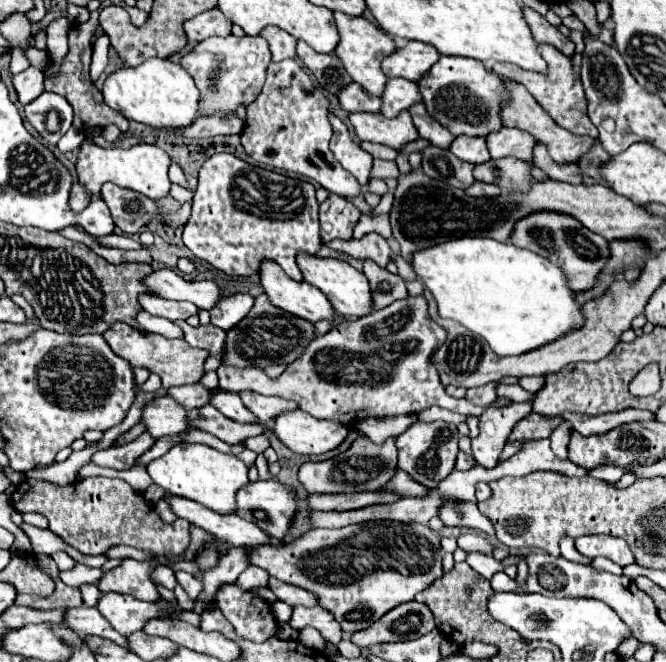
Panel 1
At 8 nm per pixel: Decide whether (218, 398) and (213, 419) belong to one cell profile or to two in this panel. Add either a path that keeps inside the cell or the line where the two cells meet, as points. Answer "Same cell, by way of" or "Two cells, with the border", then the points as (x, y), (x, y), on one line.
Two cells, with the border (211, 404), (232, 421), (243, 424), (259, 424)

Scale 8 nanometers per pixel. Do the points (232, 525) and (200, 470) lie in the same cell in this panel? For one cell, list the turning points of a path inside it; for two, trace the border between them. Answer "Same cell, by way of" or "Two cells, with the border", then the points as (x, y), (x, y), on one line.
Two cells, with the border (168, 495), (191, 499), (196, 503), (205, 505), (208, 509), (212, 509), (212, 511), (215, 511), (216, 513), (220, 513), (220, 515), (236, 514)

